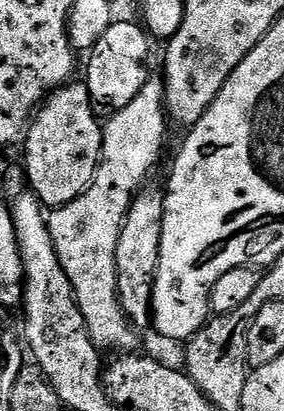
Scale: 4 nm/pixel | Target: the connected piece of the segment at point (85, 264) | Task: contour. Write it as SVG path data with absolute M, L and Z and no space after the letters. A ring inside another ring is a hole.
M162 78L148 79L145 89L133 97L126 109L102 124L103 152L89 189L77 201L54 208L47 220L61 267L73 285L75 300L85 317L89 337L103 353L131 353L138 348L135 347L139 343L135 336L137 328L123 311L117 293L117 241L131 203L148 182L147 174L158 165L167 139L169 112L163 98L163 84Z

